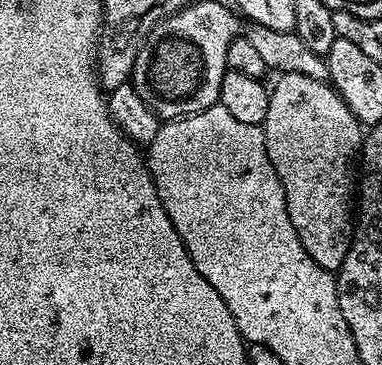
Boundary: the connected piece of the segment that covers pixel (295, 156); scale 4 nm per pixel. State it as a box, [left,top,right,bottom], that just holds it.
[262,73,364,273]

